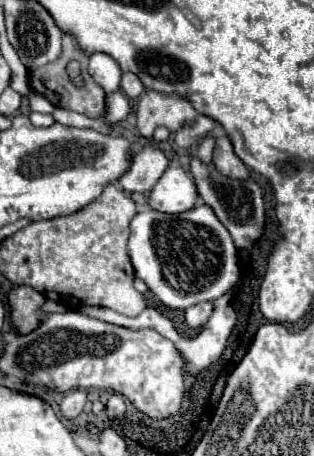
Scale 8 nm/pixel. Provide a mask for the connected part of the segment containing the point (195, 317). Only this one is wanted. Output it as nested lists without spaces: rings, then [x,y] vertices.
[[[201,302],[195,304],[187,310],[187,324],[191,328],[199,328],[209,320],[209,314],[213,314],[213,304],[211,302]]]

